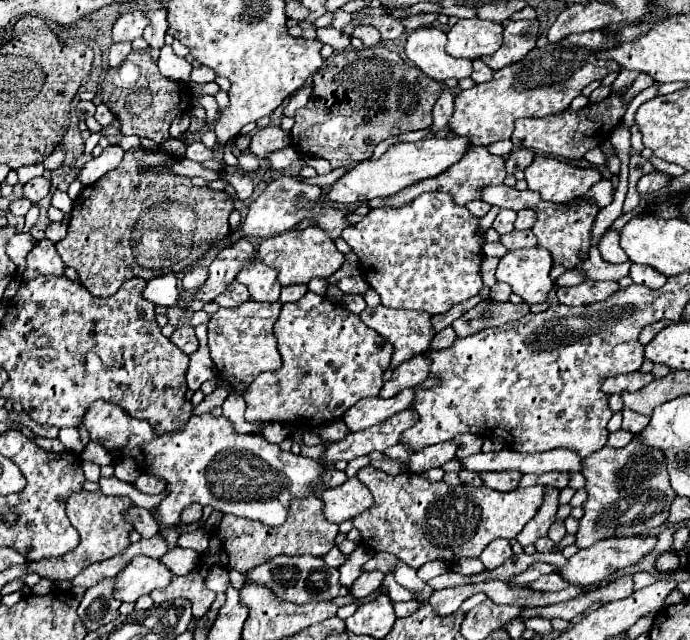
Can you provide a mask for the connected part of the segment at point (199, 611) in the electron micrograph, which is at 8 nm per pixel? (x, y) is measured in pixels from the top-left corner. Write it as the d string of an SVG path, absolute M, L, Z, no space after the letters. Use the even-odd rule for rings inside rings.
M308 495L304 499L294 499L292 507L288 507L288 519L280 527L268 527L264 523L256 523L252 519L244 519L238 515L224 515L218 529L210 533L208 549L198 555L196 567L184 575L184 577L172 577L172 583L166 589L156 589L150 593L154 603L164 603L172 599L188 599L192 603L192 615L194 621L198 621L204 613L208 613L216 593L204 593L204 581L214 565L230 571L238 571L242 575L248 575L252 567L258 567L260 563L268 563L276 555L314 555L324 557L336 543L338 525L326 521L322 515L322 501L316 495Z

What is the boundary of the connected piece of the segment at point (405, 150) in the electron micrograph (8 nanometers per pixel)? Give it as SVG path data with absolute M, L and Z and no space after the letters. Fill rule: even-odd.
M426 137L416 143L398 143L390 147L378 161L368 159L368 161L356 163L350 171L346 171L338 181L330 185L330 191L326 193L326 197L342 205L354 205L360 201L370 201L374 197L390 197L398 193L400 189L414 185L416 181L440 175L442 171L458 163L466 151L468 151L466 137L444 137L444 139Z

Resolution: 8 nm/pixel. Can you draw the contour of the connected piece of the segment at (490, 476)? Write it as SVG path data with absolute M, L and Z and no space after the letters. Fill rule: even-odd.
M504 471L504 473L482 473L484 485L496 491L514 491L520 483L520 471Z

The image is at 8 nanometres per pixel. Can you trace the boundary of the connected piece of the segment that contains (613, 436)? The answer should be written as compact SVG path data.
M616 431L616 433L610 433L608 437L608 445L610 447L626 447L630 441L634 439L634 435L630 431Z

